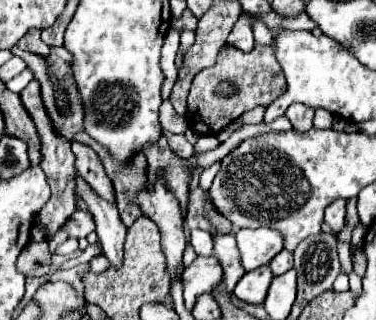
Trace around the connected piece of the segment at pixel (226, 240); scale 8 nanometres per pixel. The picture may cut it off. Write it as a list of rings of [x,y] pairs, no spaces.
[[[218,235],[214,237],[214,255],[220,261],[224,269],[224,287],[228,293],[234,291],[234,285],[240,281],[240,277],[246,273],[240,265],[240,255],[236,247],[234,235]]]

